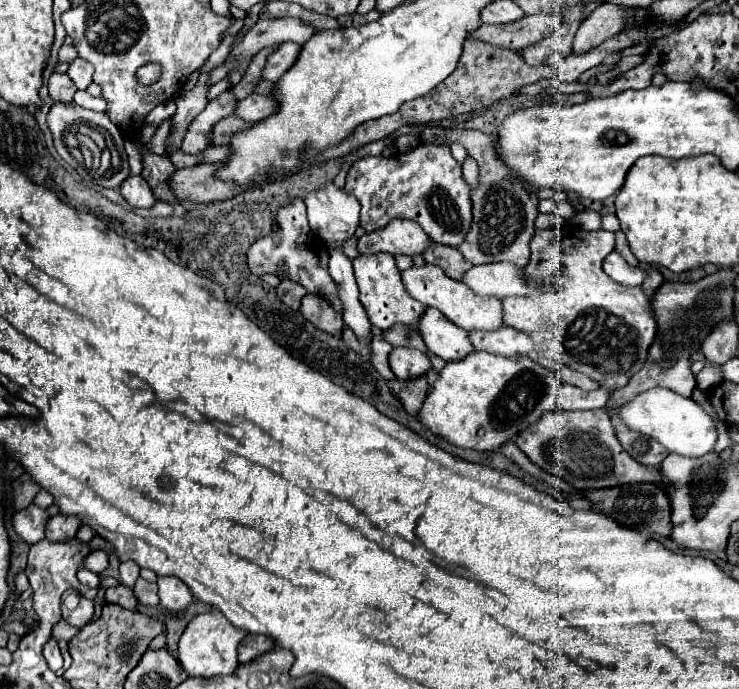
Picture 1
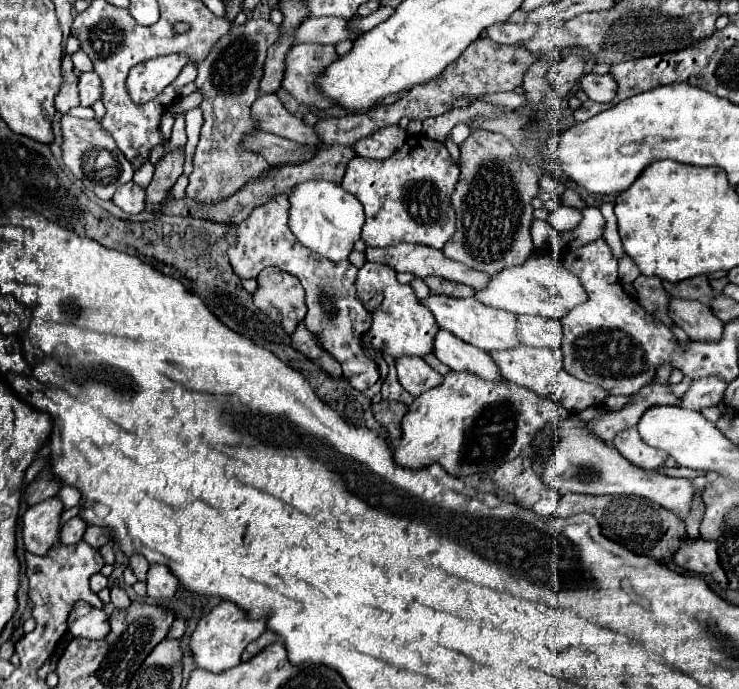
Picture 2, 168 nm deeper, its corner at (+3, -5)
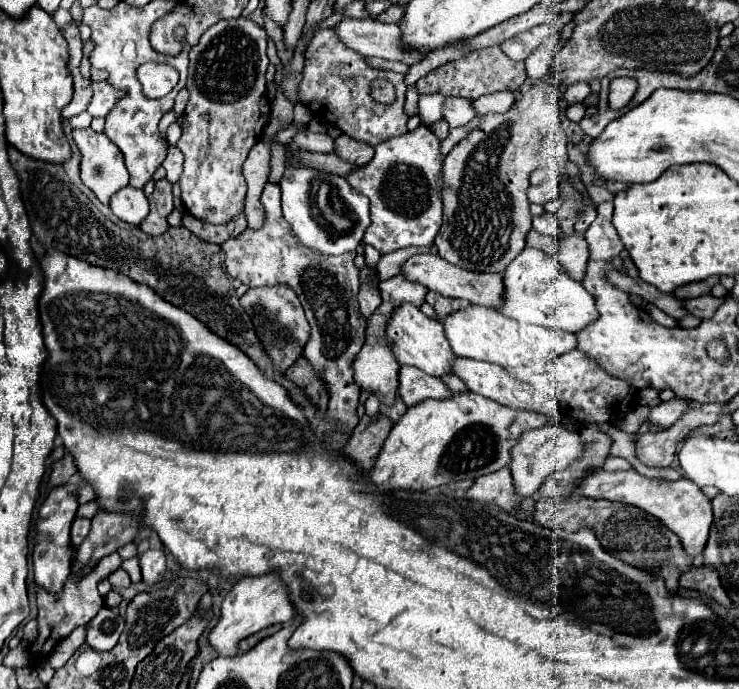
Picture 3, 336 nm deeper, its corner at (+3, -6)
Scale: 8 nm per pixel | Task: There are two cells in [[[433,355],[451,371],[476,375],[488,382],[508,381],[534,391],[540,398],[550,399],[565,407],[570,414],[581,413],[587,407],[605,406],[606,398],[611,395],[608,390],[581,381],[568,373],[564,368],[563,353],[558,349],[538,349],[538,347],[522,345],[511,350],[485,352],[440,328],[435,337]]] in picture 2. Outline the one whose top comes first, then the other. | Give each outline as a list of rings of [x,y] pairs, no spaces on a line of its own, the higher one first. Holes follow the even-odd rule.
[[[440,328],[436,334],[433,355],[451,371],[476,375],[488,382],[503,380],[499,367],[485,352]]]
[[[522,345],[511,350],[491,351],[490,356],[499,367],[503,380],[520,387],[534,391],[540,398],[550,399],[550,401],[565,407],[570,414],[578,414],[587,407],[605,406],[606,398],[611,395],[608,390],[581,381],[568,373],[564,368],[563,353],[558,349],[538,349],[538,347],[526,347]]]

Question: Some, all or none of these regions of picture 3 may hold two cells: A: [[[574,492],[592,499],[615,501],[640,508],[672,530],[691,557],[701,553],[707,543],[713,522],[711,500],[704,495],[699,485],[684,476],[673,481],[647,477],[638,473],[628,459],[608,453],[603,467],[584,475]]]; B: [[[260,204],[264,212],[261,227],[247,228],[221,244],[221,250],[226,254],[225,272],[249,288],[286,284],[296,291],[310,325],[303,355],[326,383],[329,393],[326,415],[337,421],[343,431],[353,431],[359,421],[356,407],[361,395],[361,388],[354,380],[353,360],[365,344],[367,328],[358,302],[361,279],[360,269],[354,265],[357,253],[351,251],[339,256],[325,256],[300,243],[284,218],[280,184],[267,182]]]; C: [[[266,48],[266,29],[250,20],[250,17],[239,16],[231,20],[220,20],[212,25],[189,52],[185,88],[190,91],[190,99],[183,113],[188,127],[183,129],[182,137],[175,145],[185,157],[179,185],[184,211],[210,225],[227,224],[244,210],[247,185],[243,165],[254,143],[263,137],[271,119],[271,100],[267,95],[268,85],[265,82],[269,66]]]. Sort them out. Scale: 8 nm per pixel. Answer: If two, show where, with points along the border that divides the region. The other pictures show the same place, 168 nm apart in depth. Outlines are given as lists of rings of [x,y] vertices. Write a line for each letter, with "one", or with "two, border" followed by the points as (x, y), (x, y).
A: two, border (603, 468), (609, 470), (632, 468)
B: one
C: one

